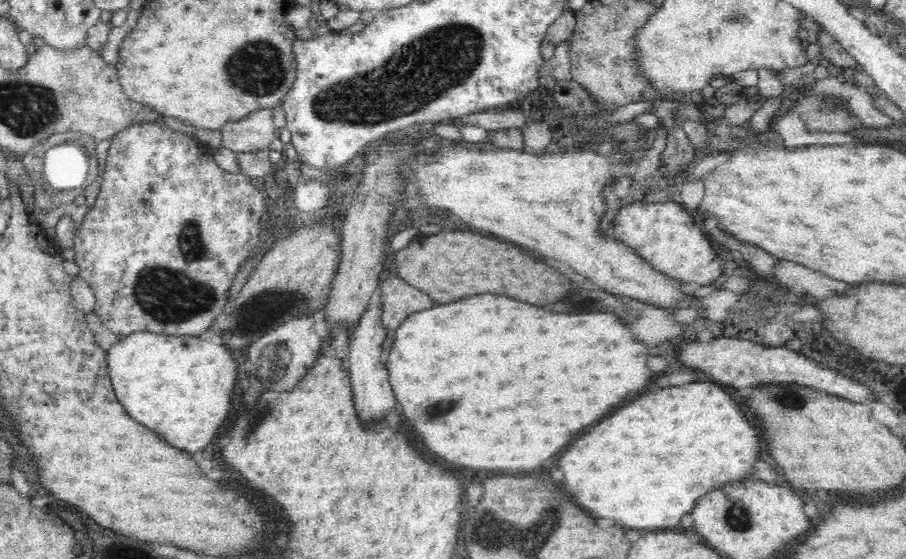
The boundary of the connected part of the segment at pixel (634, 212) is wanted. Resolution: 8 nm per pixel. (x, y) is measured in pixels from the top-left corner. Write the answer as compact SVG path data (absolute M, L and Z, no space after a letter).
M679 201L636 202L616 210L614 239L630 246L654 269L682 283L710 285L722 274L724 260L712 249L705 230L696 228L694 214L688 213Z

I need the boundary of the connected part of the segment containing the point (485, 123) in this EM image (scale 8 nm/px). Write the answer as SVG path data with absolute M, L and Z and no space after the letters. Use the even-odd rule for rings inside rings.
M505 108L484 112L474 112L460 116L460 118L448 118L444 124L480 126L487 131L506 130L506 128L521 128L526 124L524 111L508 111Z

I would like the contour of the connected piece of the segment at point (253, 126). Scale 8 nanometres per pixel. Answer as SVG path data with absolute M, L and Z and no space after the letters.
M273 109L254 110L238 121L222 126L221 146L235 153L264 150L274 138Z

